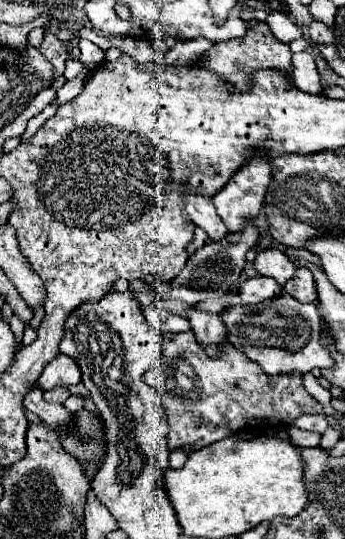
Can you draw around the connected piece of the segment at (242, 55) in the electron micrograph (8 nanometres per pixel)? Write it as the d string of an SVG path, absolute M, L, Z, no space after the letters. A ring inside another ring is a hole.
M256 22L242 38L214 42L212 48L196 60L196 64L198 66L204 64L208 70L212 70L222 80L226 80L228 84L232 84L236 90L242 90L242 92L246 92L246 90L250 90L254 86L252 74L256 70L278 70L278 72L286 74L288 78L292 78L292 72L294 72L290 46L276 40L274 34L270 32L268 24L264 22Z

